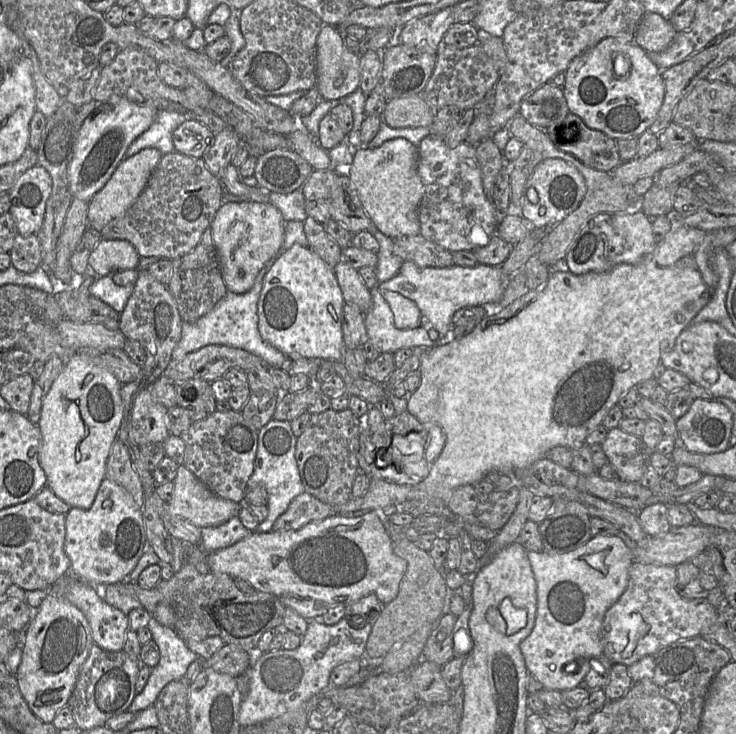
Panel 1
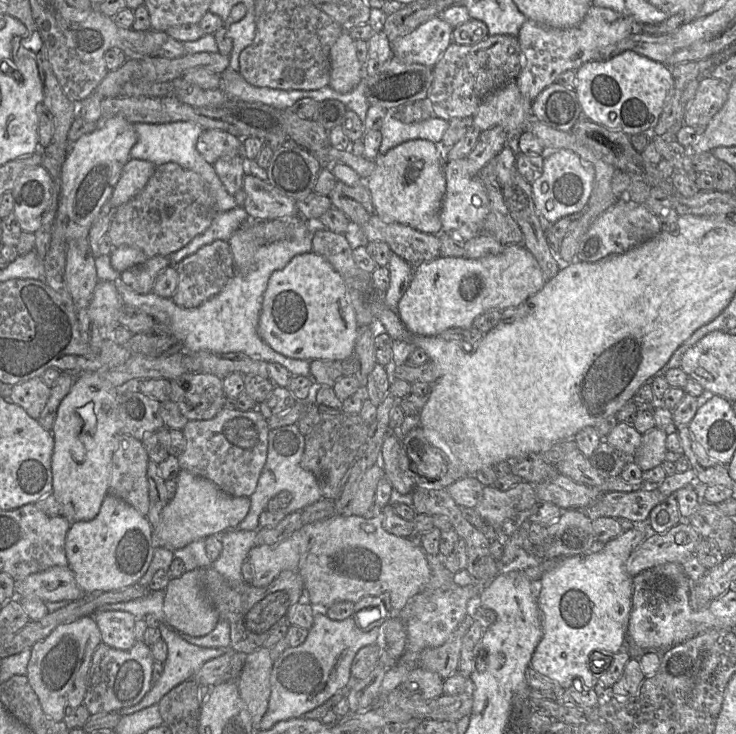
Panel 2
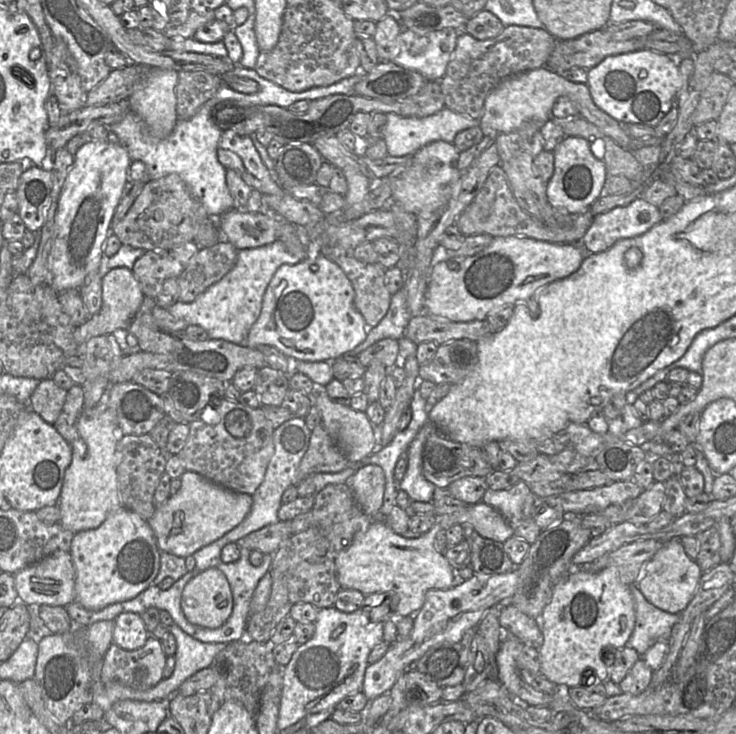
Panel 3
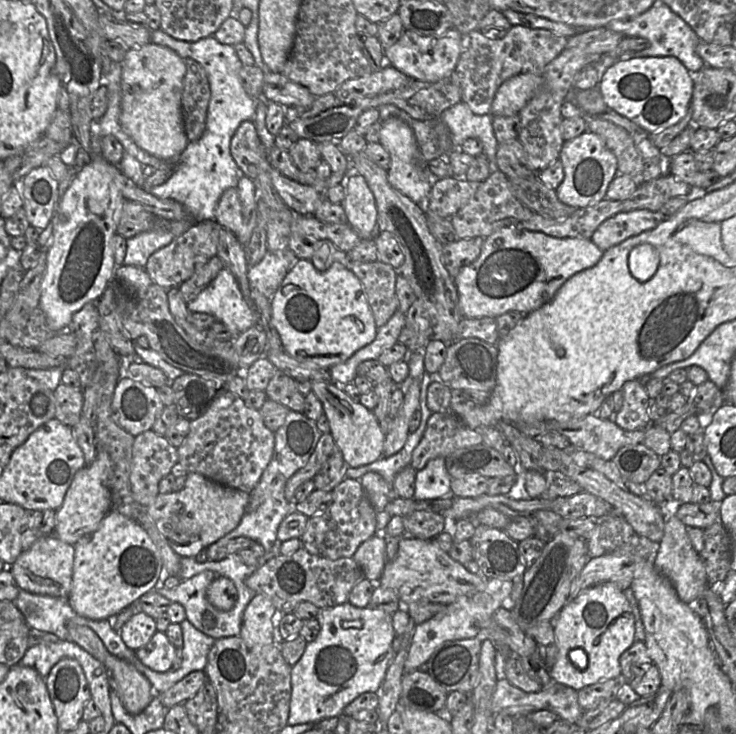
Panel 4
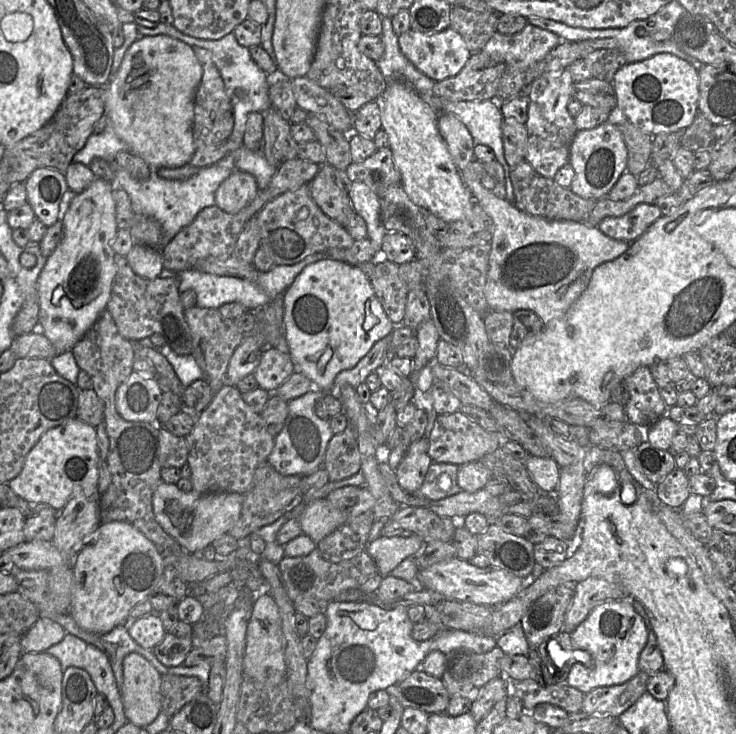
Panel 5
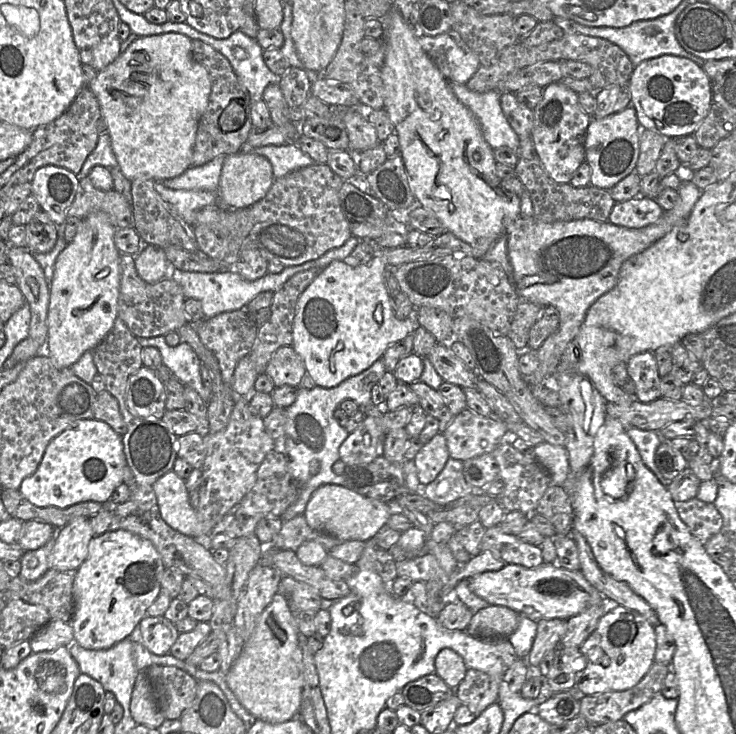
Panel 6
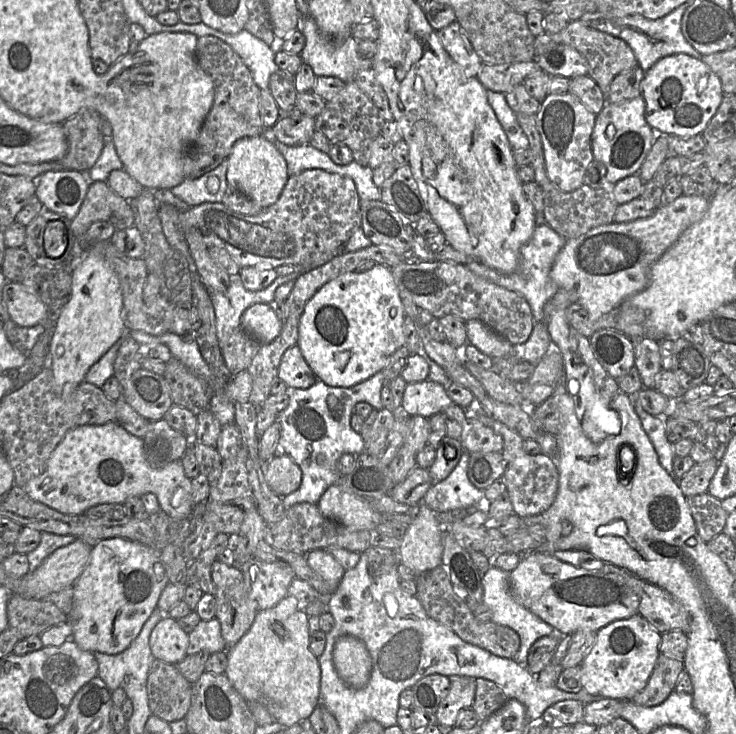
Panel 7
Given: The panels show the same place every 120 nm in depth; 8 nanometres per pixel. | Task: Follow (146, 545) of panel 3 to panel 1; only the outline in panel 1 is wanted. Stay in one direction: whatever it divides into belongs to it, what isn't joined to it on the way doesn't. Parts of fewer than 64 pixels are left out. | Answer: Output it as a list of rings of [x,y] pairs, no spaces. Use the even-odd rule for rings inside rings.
[[[106,477],[91,508],[70,508],[65,515],[64,550],[70,560],[69,574],[84,583],[103,587],[126,581],[143,555],[146,543],[141,508],[123,487]]]

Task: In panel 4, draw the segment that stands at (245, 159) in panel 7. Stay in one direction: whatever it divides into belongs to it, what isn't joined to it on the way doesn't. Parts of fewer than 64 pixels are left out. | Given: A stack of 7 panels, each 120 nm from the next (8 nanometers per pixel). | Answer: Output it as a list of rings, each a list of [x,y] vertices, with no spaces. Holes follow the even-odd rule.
[[[237,187],[228,188],[221,195],[216,207],[215,219],[224,229],[231,231],[243,246],[249,243],[252,229],[244,222]]]

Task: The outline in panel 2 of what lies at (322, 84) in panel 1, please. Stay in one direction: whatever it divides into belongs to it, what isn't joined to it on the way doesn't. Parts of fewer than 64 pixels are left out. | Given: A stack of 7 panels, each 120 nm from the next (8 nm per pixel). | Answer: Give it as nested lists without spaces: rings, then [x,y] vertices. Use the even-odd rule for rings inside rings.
[[[344,30],[330,50],[331,74],[329,86],[339,93],[353,90],[362,78],[354,39]]]

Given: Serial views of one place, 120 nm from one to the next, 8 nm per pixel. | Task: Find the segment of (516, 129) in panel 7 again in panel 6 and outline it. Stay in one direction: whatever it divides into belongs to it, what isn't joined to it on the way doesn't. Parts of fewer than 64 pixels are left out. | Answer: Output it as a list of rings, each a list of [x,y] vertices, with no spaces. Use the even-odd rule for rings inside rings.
[[[450,82],[456,97],[477,118],[484,139],[493,148],[520,148],[520,138],[507,121],[500,104],[502,93],[497,91],[475,92],[465,84]]]

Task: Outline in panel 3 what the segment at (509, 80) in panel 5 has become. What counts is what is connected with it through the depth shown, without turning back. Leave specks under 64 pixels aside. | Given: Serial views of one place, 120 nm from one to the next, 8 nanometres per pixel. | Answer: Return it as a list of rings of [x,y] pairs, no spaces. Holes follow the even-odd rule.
[[[511,25],[498,36],[486,40],[478,40],[462,29],[446,73],[440,80],[441,90],[445,97],[445,108],[480,119],[485,99],[497,84],[510,76],[545,67],[559,41],[564,40],[557,40],[544,28]]]

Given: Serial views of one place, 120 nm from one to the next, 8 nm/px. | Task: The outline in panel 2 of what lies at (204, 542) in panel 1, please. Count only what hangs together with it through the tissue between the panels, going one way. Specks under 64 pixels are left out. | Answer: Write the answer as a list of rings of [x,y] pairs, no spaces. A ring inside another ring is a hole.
[[[227,530],[219,534],[222,551],[212,568],[231,583],[244,582],[241,566],[250,549],[255,546],[256,533],[257,531]]]

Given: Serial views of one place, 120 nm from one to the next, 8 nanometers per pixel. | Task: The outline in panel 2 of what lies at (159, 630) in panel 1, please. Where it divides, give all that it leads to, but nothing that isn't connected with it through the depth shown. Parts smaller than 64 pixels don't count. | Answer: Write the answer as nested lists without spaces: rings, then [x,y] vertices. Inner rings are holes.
[[[160,622],[159,630],[161,632],[161,638],[164,640],[168,647],[167,659],[163,663],[164,669],[160,679],[154,683],[148,693],[142,698],[142,700],[134,706],[123,708],[117,713],[121,716],[133,714],[142,709],[156,705],[172,688],[180,683],[192,678],[194,674],[202,667],[207,661],[223,655],[229,648],[204,648],[197,645],[193,645],[187,642],[180,633],[173,631],[165,623]]]

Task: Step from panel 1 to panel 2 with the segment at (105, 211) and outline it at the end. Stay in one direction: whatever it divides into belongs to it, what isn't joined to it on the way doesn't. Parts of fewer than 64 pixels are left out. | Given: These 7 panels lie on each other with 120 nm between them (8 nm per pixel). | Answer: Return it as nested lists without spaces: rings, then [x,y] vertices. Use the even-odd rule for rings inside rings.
[[[130,158],[123,167],[108,203],[118,209],[130,201],[143,190],[155,168],[156,166],[147,160]]]

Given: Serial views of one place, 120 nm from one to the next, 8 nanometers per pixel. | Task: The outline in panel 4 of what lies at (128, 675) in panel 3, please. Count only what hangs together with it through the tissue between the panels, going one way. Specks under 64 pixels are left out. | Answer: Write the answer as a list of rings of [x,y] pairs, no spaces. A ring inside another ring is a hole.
[[[157,631],[146,646],[135,651],[143,665],[156,672],[170,670],[176,657],[176,647],[169,641],[165,632]]]

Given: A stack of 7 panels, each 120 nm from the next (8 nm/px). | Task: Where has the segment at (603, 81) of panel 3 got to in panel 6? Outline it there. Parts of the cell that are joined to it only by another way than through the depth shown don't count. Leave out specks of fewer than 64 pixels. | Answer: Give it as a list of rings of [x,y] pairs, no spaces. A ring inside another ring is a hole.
[[[662,55],[635,66],[628,88],[641,130],[652,130],[666,139],[692,135],[712,106],[711,83],[703,67],[679,56]]]

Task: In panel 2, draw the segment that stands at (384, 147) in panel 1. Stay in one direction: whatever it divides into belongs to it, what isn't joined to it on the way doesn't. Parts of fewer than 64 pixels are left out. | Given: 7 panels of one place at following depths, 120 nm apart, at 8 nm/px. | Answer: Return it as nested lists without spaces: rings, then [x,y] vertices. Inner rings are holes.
[[[415,139],[403,142],[375,159],[373,174],[364,180],[375,214],[385,221],[408,225],[418,231],[437,235],[442,224],[439,213],[446,191],[445,152],[436,143]]]

